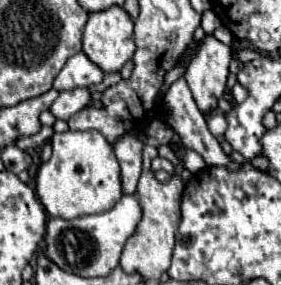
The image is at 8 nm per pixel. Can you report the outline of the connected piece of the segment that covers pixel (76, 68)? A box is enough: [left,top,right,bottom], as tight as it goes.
[54,52,104,92]

